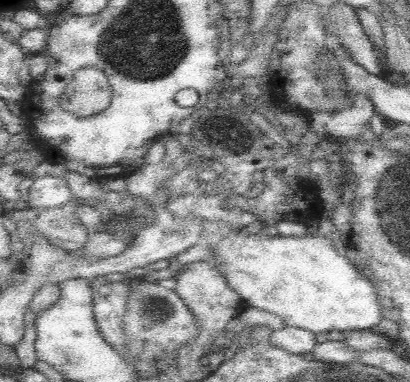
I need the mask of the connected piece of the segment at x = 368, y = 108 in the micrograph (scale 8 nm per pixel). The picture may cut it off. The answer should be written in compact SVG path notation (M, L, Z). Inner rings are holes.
M363 94L357 95L353 105L343 107L340 112L320 112L308 116L305 126L321 139L327 137L357 138L365 127L369 127L375 107Z

